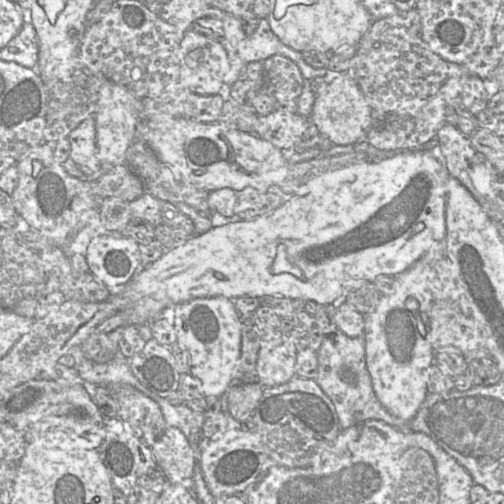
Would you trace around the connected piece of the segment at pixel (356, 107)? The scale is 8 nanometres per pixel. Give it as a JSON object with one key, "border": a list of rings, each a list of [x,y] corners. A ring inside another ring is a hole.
{"border":[[[342,74],[330,78],[323,90],[316,94],[309,119],[333,144],[355,145],[361,139],[365,139],[367,132],[373,126],[373,110],[358,84],[347,74]]]}

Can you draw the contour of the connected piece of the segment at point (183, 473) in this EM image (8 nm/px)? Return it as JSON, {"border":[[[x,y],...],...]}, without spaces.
{"border":[[[166,427],[151,452],[167,483],[179,484],[193,492],[195,453],[180,429]]]}

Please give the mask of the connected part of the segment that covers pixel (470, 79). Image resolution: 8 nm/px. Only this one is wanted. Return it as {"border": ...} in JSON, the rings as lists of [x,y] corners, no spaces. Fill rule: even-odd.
{"border":[[[448,63],[448,77],[461,76],[460,99],[465,110],[477,116],[488,103],[484,80],[470,75],[462,65]]]}

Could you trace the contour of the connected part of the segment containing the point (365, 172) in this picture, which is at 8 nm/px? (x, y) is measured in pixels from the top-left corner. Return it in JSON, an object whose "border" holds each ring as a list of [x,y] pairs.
{"border":[[[398,151],[395,155],[380,162],[367,162],[345,167],[325,173],[301,186],[295,193],[285,193],[285,201],[269,213],[251,220],[230,220],[223,225],[214,226],[207,232],[192,235],[182,246],[164,253],[158,260],[147,267],[141,267],[131,282],[117,294],[129,296],[129,303],[142,298],[152,297],[158,301],[168,301],[176,305],[199,297],[225,296],[232,300],[241,296],[264,297],[280,296],[288,299],[314,301],[319,306],[330,305],[338,297],[363,285],[374,281],[378,276],[397,276],[409,269],[434,244],[445,241],[446,237],[446,199],[448,173],[444,164],[440,163],[429,151]]]}

